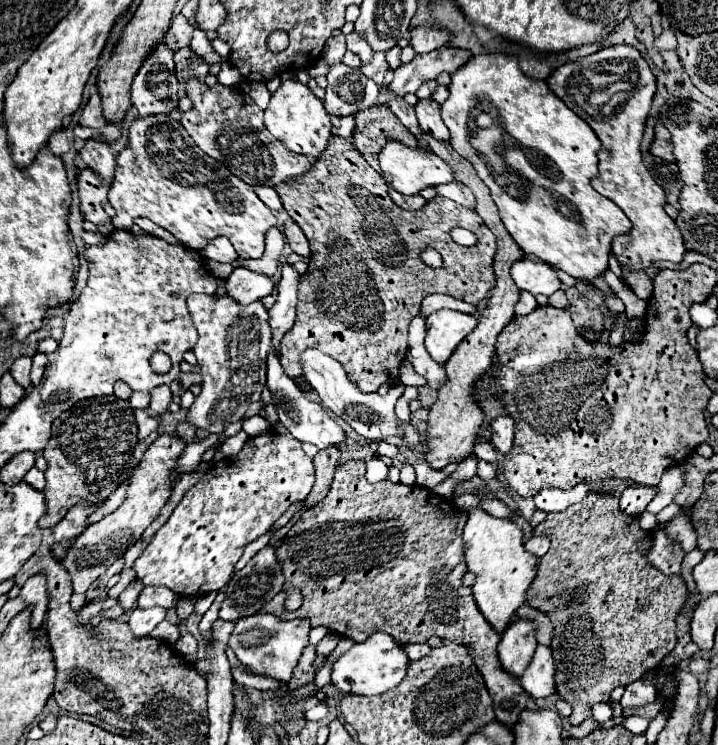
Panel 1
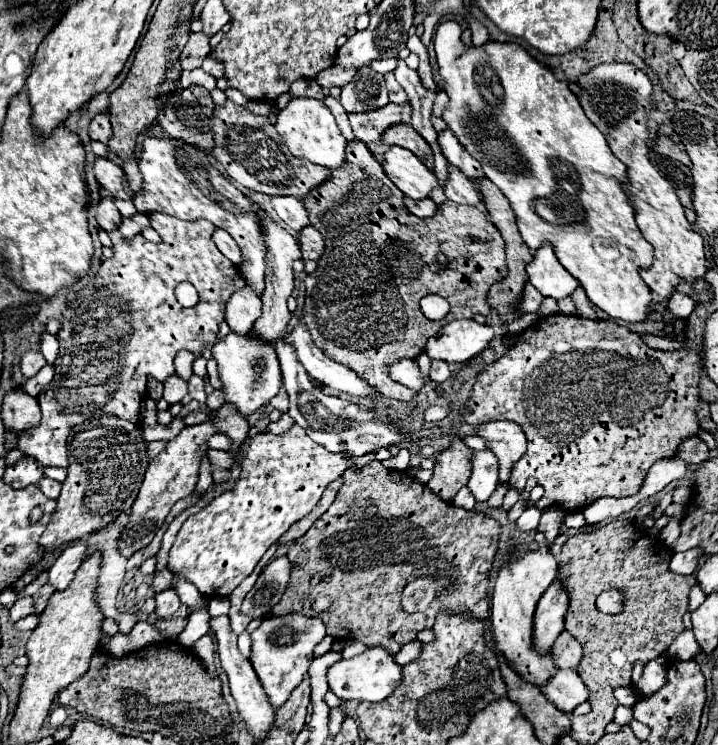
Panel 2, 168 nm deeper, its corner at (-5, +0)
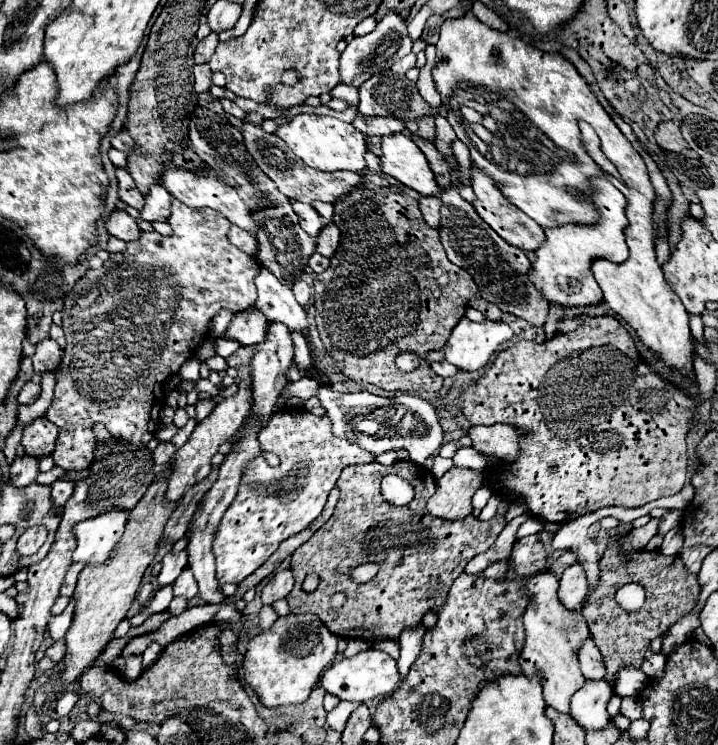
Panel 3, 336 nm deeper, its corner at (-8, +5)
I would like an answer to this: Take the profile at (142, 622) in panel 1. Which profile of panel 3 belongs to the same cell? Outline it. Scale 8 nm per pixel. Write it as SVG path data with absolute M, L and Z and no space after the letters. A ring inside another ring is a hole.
M185 567L183 573L177 577L177 581L173 583L173 595L177 597L185 597L185 599L193 599L197 595L197 585L195 579L191 577L191 571Z

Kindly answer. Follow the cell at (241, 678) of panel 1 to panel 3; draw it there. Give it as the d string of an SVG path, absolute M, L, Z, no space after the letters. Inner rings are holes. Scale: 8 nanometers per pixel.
M265 605L265 607L261 609L261 613L259 613L259 633L267 631L267 629L275 623L275 619L277 619L277 613L273 611L273 607Z

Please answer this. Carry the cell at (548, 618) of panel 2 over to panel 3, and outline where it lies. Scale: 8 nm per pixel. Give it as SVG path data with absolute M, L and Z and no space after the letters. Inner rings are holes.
M575 563L563 571L557 593L559 593L559 601L561 601L561 605L565 605L565 609L575 611L581 607L581 603L585 601L585 597L589 593L589 583L587 583L585 571L579 563Z

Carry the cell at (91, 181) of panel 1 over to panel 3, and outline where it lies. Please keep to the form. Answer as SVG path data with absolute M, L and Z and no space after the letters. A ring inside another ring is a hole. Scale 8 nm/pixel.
M115 209L111 213L111 217L107 219L107 231L123 241L135 241L135 237L139 235L139 227L135 219L123 209Z

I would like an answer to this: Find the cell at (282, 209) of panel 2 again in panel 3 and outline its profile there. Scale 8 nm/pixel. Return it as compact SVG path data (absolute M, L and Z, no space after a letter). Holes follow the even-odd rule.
M291 201L291 207L293 207L293 211L295 211L297 217L299 217L299 225L301 225L309 235L315 237L315 235L321 231L321 227L323 227L321 215L319 215L309 203Z

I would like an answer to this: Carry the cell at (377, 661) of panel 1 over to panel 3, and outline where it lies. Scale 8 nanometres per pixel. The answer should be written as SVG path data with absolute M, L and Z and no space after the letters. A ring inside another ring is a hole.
M367 649L363 653L357 653L355 657L341 659L333 663L329 669L325 669L321 675L321 685L325 687L327 693L333 693L345 701L359 701L359 703L391 693L399 681L401 675L397 669L397 661L377 649Z

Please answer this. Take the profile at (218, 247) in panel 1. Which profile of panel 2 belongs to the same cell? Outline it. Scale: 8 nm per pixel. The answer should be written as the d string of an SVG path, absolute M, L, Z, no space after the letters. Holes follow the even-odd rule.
M218 228L218 230L214 232L212 240L214 240L214 244L218 246L218 250L220 250L230 262L234 262L236 266L242 262L242 252L240 252L240 248L236 246L234 238L232 238L228 232L224 232L224 230Z

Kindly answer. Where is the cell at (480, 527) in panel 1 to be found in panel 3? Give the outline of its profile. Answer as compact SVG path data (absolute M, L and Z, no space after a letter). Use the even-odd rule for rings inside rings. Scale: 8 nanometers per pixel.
M551 569L527 577L521 589L527 595L527 607L523 611L525 643L517 655L517 661L525 677L541 675L545 703L561 713L569 713L571 693L575 693L575 689L579 689L583 683L575 653L579 651L579 645L583 645L583 641L589 637L589 629L583 621L581 611L567 611L563 605L559 605L557 587L559 581Z

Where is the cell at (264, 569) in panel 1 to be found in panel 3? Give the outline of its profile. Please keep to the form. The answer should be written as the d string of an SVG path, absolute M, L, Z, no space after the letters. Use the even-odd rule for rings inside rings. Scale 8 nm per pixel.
M283 569L273 573L271 577L267 577L265 587L261 589L261 603L263 605L271 605L277 599L283 599L289 595L289 591L293 589L293 571L291 569Z

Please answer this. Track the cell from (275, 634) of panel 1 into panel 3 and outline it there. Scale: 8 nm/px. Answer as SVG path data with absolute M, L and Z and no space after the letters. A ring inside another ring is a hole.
M289 613L285 617L279 617L269 631L255 635L249 641L243 661L245 681L253 687L261 703L267 707L303 703L317 683L321 671L333 661L337 641L339 637L333 635L313 613ZM293 649L305 649L305 655L297 655L299 651Z

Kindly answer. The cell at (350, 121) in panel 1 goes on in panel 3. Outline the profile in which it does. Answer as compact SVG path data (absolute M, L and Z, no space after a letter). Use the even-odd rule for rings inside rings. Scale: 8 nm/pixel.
M357 115L353 119L353 127L359 129L361 133L367 133L369 137L379 135L395 135L395 133L403 133L405 131L405 123L399 117L363 117Z

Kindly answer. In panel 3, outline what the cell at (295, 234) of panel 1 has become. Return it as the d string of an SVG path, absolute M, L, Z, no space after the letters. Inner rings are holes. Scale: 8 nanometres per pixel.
M329 223L321 229L321 233L315 237L315 241L317 241L315 251L321 253L323 257L331 257L339 245L339 229L333 223Z

